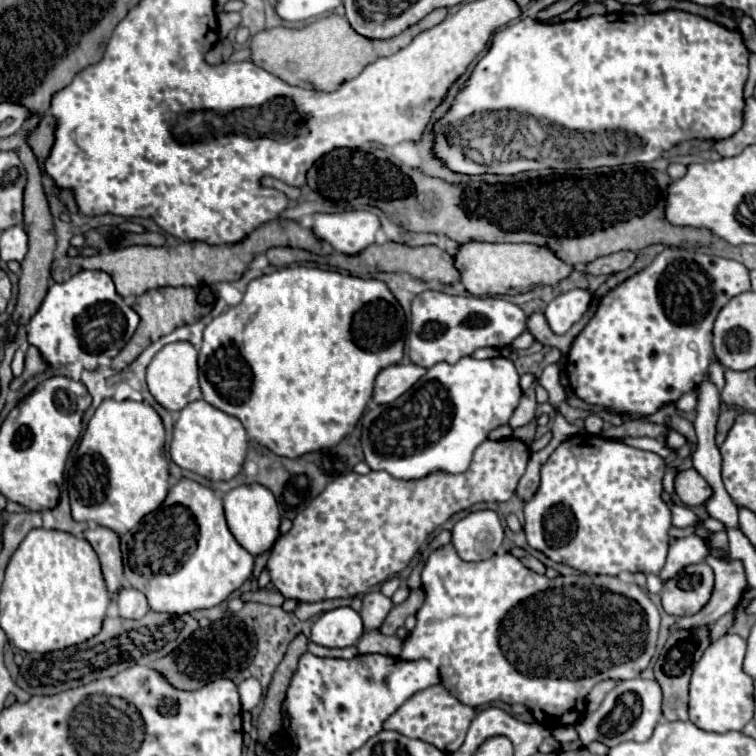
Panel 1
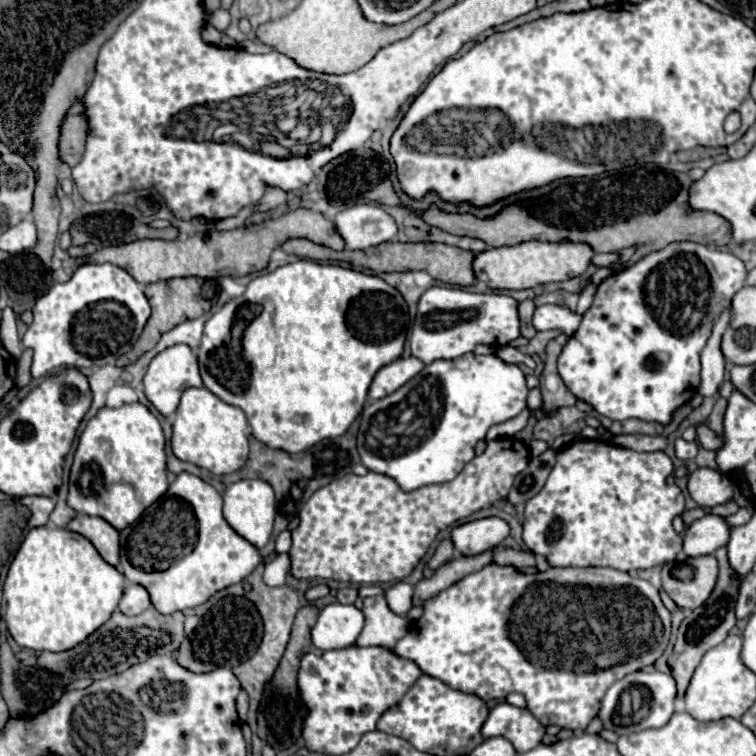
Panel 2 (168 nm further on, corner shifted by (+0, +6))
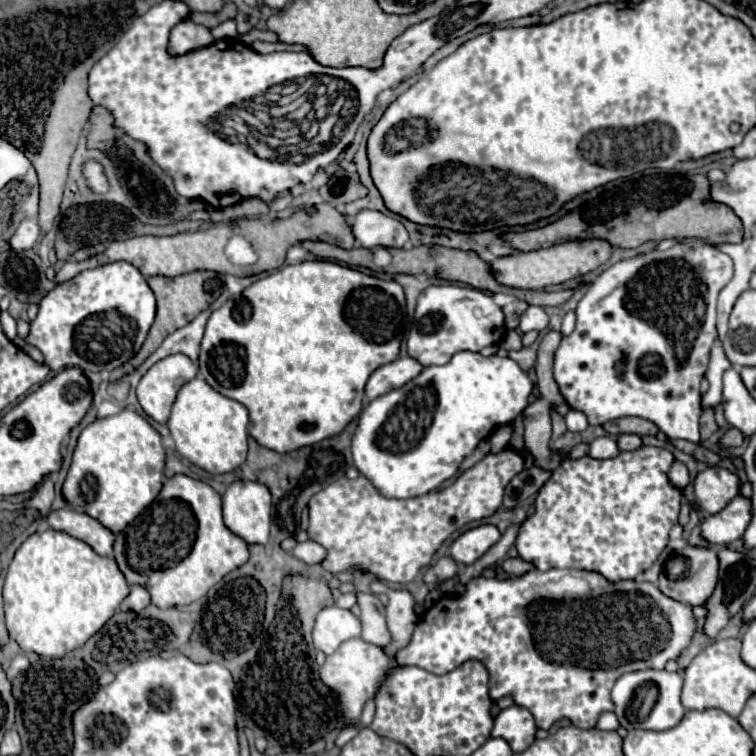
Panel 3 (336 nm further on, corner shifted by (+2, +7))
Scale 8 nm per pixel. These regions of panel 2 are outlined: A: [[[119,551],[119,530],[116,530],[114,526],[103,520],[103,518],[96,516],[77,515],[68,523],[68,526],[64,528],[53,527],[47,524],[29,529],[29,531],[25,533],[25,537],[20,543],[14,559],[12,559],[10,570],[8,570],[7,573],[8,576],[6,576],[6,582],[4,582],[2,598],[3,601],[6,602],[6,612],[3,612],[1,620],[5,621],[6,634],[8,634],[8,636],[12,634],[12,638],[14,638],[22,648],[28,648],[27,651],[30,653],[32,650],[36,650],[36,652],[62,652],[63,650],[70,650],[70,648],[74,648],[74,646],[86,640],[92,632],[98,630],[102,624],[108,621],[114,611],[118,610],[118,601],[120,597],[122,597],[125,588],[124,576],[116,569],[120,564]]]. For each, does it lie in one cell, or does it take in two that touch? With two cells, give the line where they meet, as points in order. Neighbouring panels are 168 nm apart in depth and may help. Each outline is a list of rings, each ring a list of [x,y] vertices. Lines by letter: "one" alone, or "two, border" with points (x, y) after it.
A: two, border (66, 528), (83, 535), (99, 555), (115, 567)

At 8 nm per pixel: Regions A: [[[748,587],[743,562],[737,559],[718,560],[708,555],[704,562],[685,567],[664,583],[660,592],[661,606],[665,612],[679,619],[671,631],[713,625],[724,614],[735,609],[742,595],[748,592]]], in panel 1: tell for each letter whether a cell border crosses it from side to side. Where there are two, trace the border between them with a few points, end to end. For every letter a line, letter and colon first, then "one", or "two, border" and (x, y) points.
A: two, border (705, 560), (714, 574), (714, 585), (710, 597), (696, 613), (678, 618)

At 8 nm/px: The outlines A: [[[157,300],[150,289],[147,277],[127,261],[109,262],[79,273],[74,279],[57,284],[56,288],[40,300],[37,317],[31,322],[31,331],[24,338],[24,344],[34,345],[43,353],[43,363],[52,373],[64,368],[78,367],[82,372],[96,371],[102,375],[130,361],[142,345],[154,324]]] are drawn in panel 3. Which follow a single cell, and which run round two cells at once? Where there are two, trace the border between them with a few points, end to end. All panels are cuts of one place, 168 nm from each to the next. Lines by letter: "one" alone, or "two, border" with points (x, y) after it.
A: one

